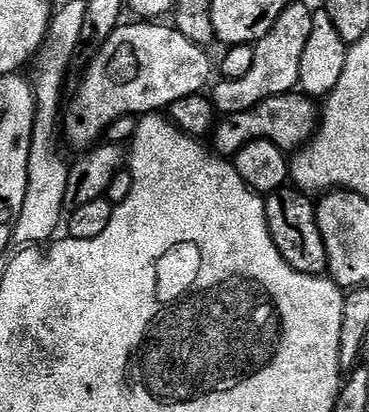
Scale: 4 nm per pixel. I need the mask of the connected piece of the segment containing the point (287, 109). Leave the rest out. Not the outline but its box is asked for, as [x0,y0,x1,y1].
[214,91,318,159]

